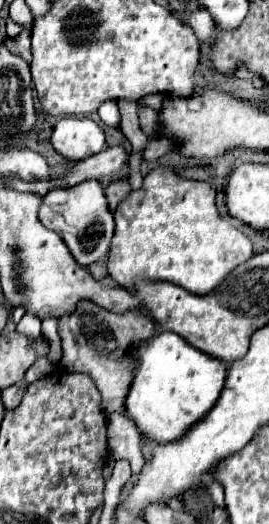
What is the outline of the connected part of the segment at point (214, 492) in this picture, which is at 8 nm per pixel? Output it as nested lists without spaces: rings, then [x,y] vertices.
[[[211,478],[211,482],[207,484],[207,492],[211,494],[211,500],[213,500],[217,506],[225,508],[225,500],[223,500],[223,486],[221,486],[221,482],[219,482],[217,478]]]

